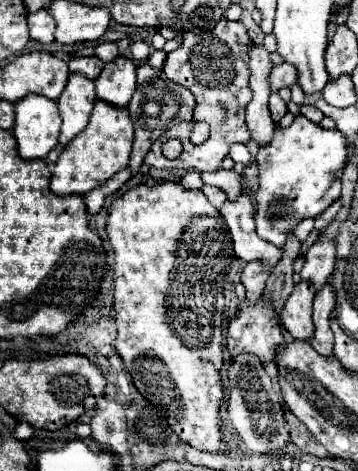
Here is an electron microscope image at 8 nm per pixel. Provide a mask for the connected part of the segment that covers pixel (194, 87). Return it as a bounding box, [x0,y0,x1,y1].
[144,20,252,172]

